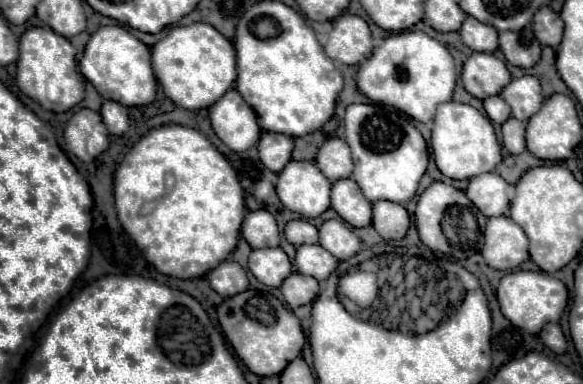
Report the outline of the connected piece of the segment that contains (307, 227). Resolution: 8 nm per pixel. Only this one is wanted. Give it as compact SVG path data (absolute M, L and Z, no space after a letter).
M306 219L288 221L284 235L294 247L304 245L304 243L318 243L318 229L312 223L308 223Z

